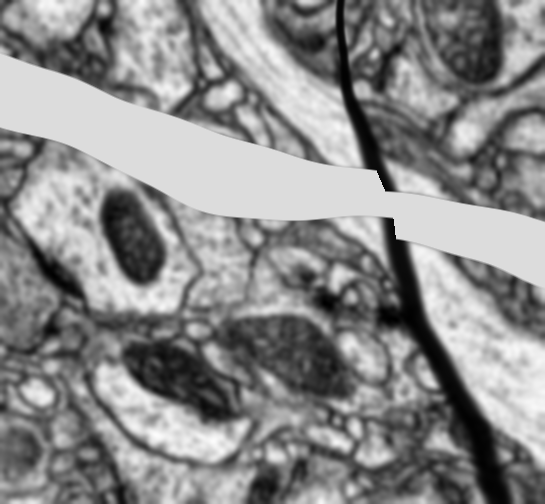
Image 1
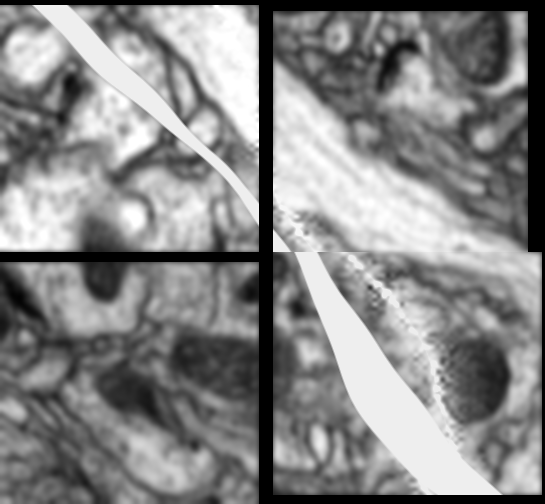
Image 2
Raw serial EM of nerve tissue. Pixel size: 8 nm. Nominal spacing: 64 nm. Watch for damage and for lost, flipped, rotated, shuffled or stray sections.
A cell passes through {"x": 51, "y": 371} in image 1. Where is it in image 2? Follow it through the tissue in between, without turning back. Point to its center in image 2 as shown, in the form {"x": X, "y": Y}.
{"x": 40, "y": 380}

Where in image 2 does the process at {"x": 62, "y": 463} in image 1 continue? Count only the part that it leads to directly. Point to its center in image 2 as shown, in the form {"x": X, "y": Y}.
{"x": 18, "y": 471}

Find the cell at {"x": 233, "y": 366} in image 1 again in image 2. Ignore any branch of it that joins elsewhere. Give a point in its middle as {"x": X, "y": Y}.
{"x": 162, "y": 372}

